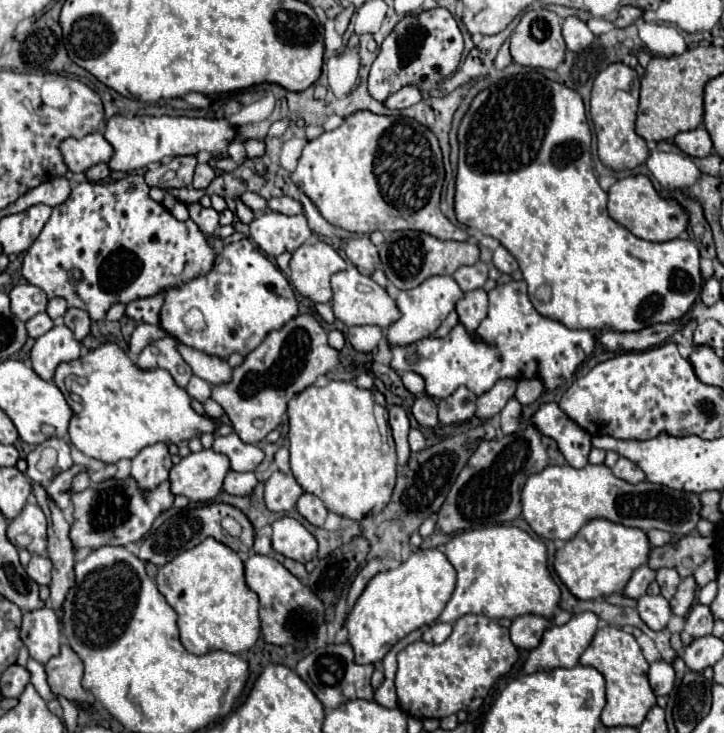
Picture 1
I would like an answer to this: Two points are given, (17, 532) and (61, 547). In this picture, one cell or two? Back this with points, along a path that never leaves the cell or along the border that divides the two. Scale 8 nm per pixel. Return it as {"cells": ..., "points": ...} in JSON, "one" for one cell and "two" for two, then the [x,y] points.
{"cells":"two","points":[[34,501],[41,507],[41,510],[43,510],[45,516],[47,517],[47,554]]}

